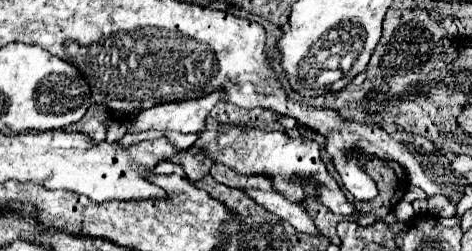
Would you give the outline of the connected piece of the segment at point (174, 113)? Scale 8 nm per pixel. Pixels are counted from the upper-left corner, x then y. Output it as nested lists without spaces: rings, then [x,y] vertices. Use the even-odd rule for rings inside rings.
[[[223,88],[195,100],[157,104],[149,110],[139,112],[133,120],[127,120],[125,124],[129,132],[145,132],[145,130],[173,130],[183,134],[201,132],[205,128],[205,118],[221,98]]]

